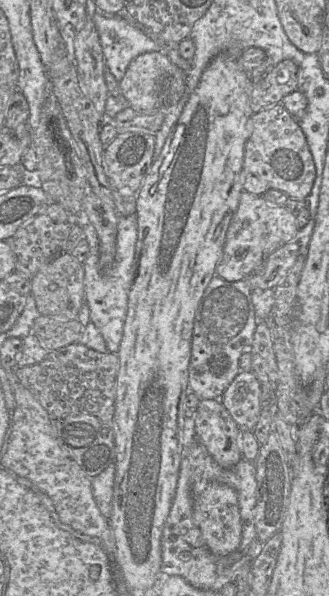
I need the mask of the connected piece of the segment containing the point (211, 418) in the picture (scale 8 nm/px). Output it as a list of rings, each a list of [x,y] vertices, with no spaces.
[[[220,399],[200,400],[194,420],[194,435],[222,468],[235,466],[242,458],[241,430]]]

